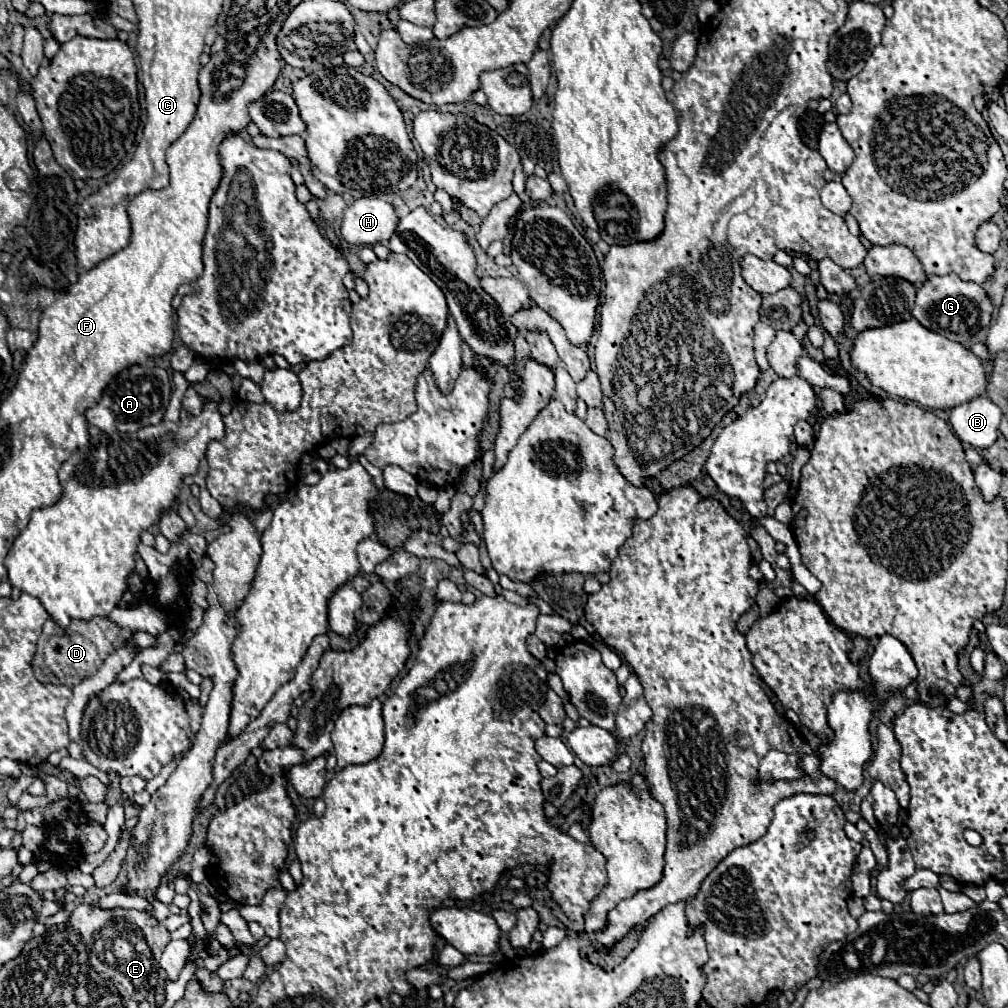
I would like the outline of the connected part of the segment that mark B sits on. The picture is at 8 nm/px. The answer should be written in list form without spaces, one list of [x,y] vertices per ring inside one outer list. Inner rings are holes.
[[[975,397],[951,409],[949,423],[955,435],[975,449],[991,447],[997,441],[1001,409],[987,397]]]

